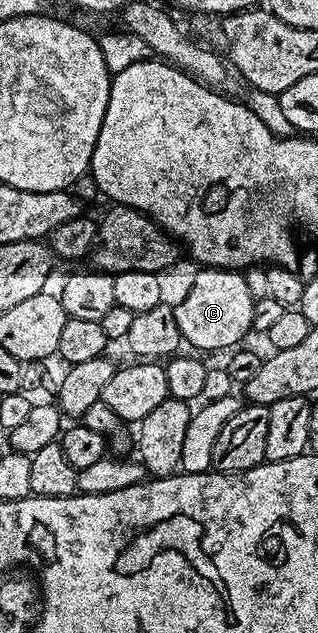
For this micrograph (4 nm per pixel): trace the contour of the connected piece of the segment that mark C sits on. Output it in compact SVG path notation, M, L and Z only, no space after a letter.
M202 268L189 291L174 306L182 340L198 352L230 350L238 346L238 342L252 330L253 301L242 272L230 268Z

